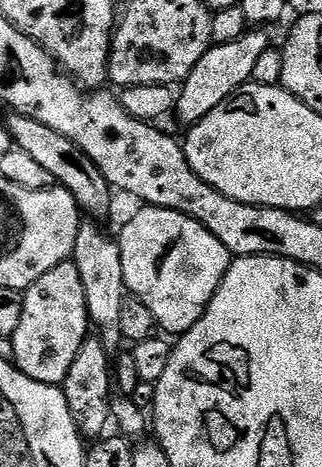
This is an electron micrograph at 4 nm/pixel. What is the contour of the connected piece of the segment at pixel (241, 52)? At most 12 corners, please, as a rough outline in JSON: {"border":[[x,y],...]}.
{"border":[[261,29],[203,53],[175,95],[198,123],[252,80],[271,49]]}

